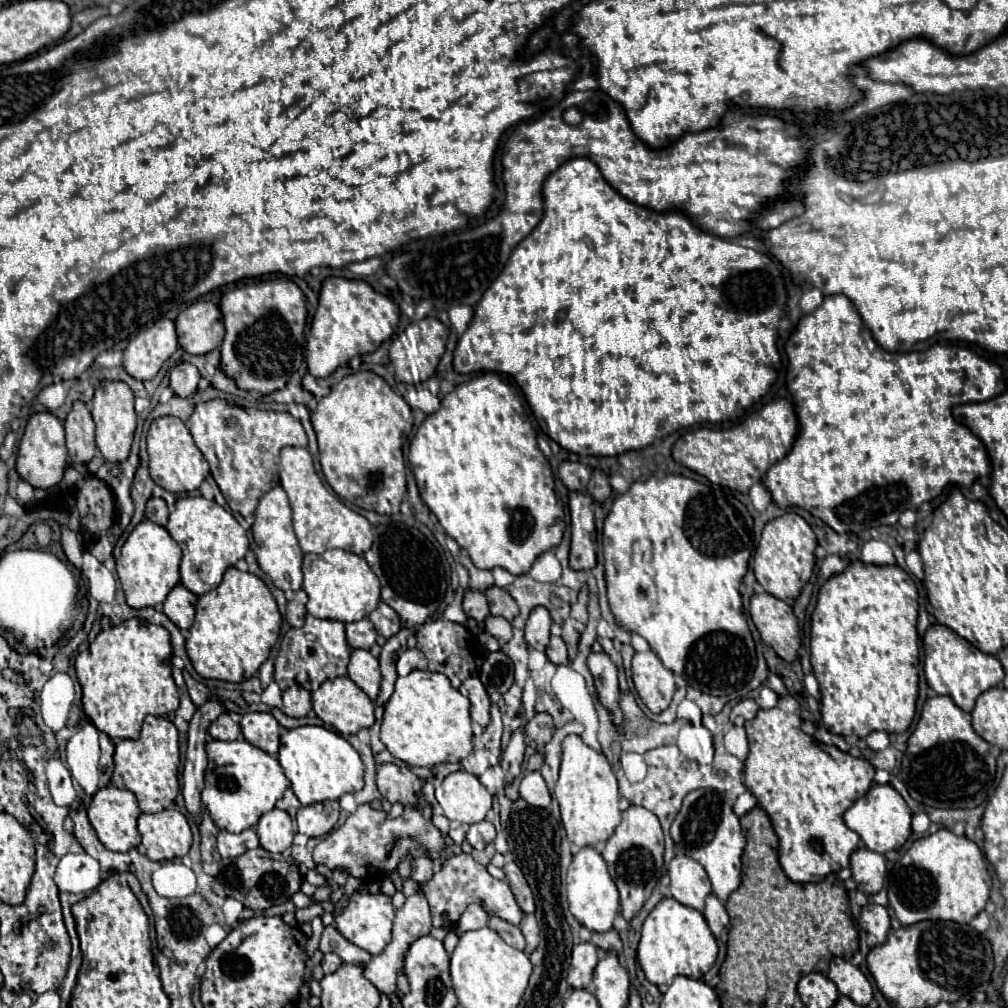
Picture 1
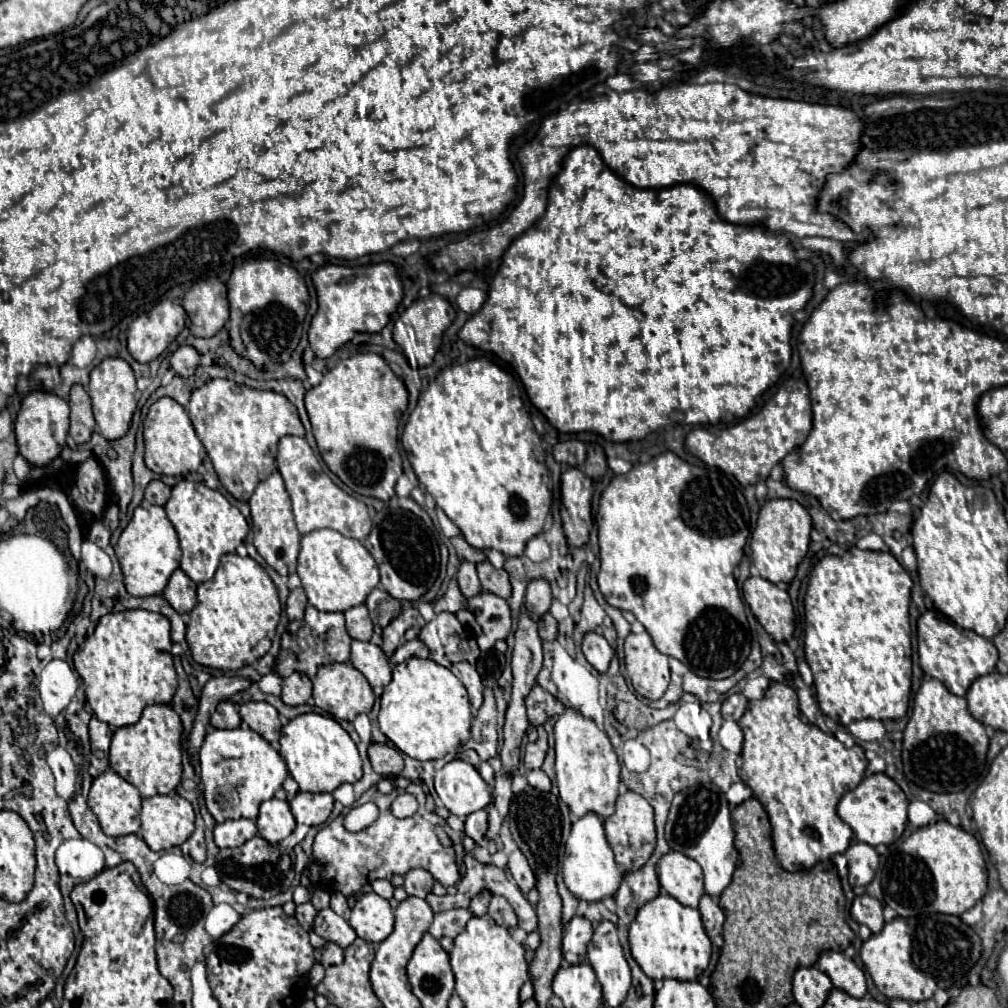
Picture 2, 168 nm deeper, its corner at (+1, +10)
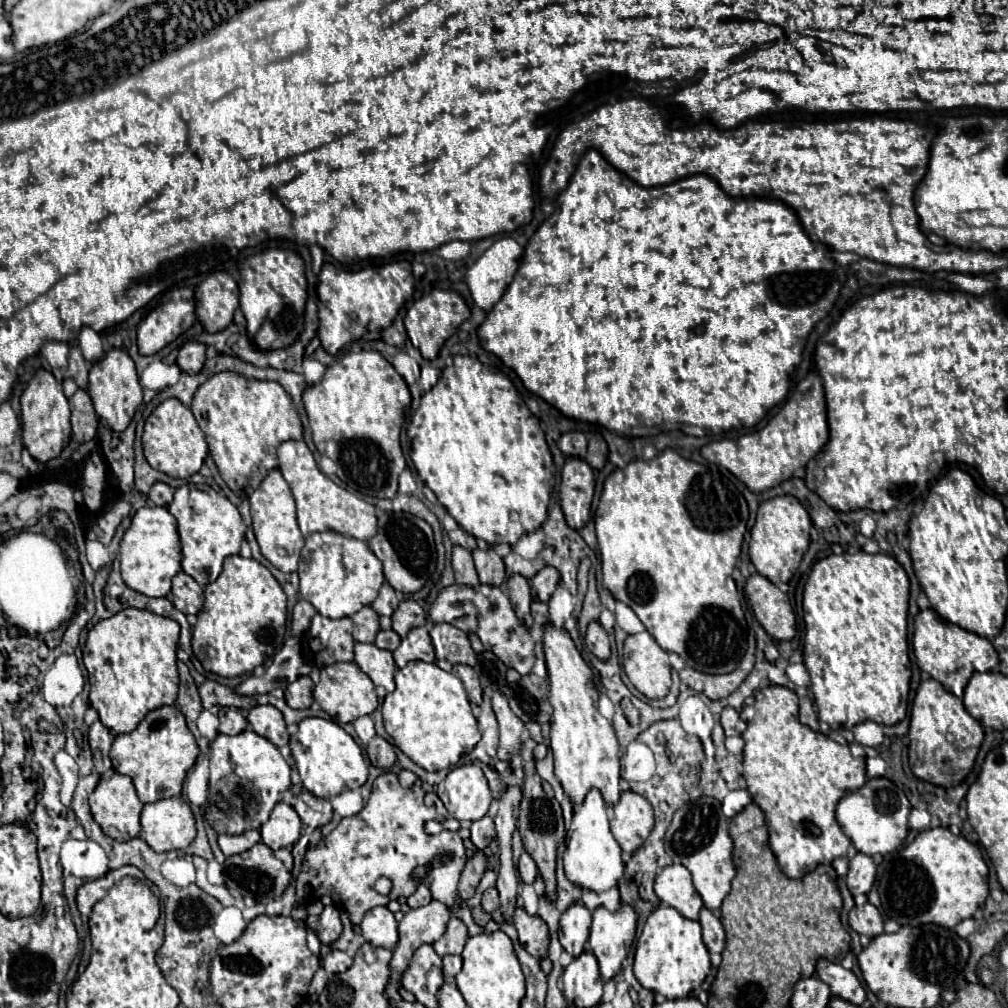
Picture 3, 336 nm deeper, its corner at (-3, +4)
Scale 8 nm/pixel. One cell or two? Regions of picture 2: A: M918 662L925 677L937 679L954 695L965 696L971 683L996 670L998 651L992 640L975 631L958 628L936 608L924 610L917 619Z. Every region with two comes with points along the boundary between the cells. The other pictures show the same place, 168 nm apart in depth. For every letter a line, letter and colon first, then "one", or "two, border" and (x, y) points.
A: one

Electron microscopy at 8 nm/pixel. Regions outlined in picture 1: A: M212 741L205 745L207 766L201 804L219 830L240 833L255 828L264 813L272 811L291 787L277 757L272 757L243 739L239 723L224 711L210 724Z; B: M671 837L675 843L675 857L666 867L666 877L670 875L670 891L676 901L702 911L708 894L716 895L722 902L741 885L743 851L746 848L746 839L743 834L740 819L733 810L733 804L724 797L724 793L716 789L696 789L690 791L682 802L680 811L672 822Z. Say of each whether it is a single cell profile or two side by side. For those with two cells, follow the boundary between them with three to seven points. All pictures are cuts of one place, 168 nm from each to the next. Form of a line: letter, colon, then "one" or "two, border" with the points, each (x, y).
A: two, border (242, 738), (228, 740), (214, 740)
B: two, border (675, 856), (677, 854), (691, 856), (703, 868), (711, 884), (711, 893)

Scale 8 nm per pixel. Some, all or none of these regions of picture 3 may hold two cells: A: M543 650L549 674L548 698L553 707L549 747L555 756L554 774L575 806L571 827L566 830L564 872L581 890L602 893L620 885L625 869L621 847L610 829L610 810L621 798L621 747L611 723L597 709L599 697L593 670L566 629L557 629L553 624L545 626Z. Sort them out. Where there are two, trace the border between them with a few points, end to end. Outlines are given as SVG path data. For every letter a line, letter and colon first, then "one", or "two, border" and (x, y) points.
A: two, border (575, 807), (593, 788), (596, 788), (610, 809)

